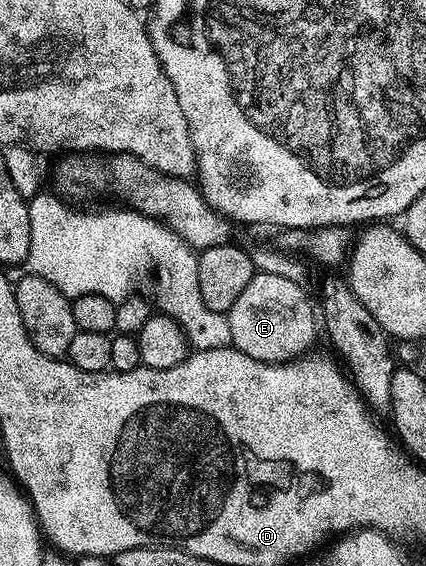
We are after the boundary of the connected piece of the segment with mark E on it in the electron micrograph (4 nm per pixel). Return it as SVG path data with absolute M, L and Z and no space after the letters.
M257 271L250 283L243 289L243 294L231 305L227 313L231 329L231 344L238 347L247 357L255 357L255 361L264 363L287 363L290 359L302 356L313 343L317 331L319 335L319 319L313 316L313 303L309 300L306 288L295 281L286 281L284 277L275 277L275 273Z

